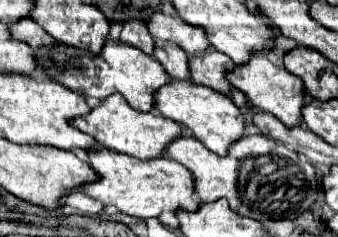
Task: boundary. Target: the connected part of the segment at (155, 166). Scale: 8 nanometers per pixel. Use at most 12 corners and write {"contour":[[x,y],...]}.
{"contour":[[100,147],[96,201],[148,219],[196,211],[192,171]]}

